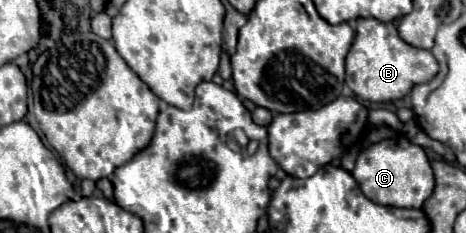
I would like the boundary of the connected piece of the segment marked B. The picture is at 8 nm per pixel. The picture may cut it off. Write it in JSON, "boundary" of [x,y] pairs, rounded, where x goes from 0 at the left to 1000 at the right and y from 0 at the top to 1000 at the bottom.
{"boundary":[[[768,77],[764,86],[764,163],[755,180],[755,206],[742,240],[742,361],[747,378],[773,421],[773,429],[794,429],[794,438],[837,438],[867,421],[880,403],[884,369],[906,361],[927,343],[940,318],[940,266],[918,215],[897,215],[880,189],[871,189],[850,129],[845,94],[815,94],[807,77]]]}

